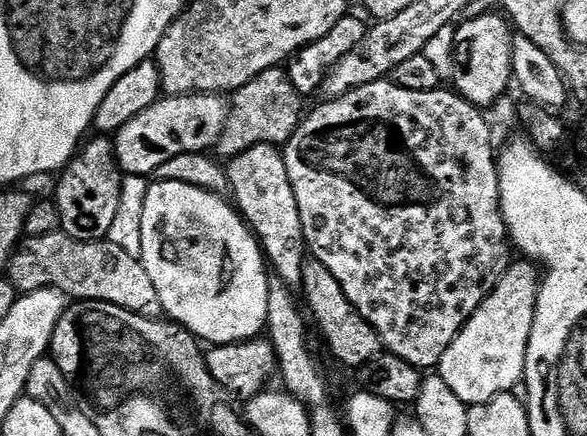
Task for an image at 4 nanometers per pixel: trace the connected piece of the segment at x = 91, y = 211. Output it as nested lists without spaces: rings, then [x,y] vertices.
[[[95,137],[92,143],[84,142],[81,150],[63,168],[58,176],[53,198],[61,209],[63,227],[70,234],[98,241],[107,237],[117,218],[117,209],[121,205],[121,187],[125,174],[115,155],[115,145],[110,138]]]

